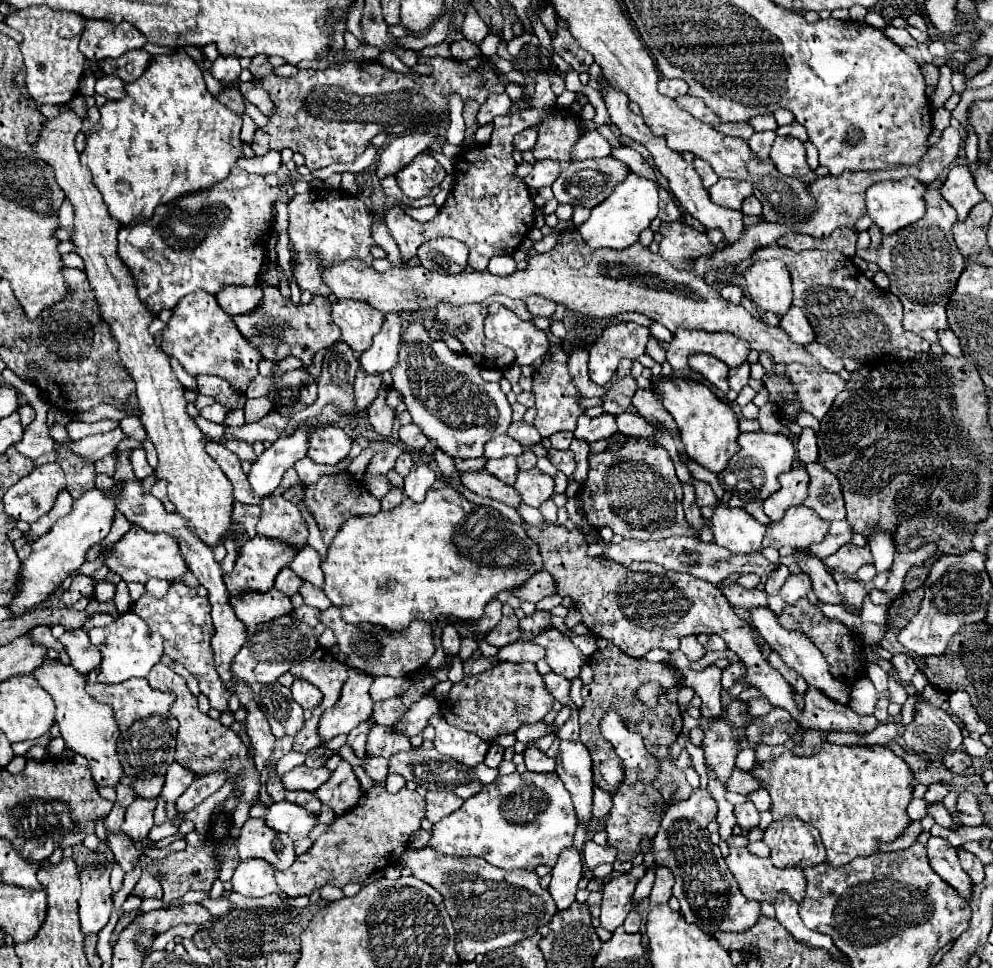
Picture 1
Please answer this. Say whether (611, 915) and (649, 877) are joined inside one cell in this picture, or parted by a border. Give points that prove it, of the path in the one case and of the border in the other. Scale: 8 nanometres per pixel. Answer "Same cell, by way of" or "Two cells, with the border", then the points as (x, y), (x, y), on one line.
Two cells, with the border (633, 910), (634, 891), (636, 889), (638, 882), (646, 874), (647, 868)

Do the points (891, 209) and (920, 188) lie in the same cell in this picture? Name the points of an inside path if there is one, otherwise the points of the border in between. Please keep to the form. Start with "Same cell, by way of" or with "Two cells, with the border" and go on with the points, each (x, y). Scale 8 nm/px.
Same cell, by way of (895, 201), (912, 193)

